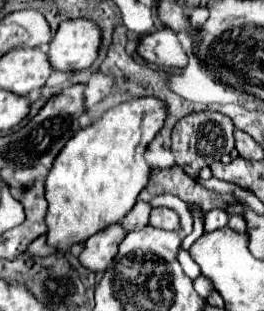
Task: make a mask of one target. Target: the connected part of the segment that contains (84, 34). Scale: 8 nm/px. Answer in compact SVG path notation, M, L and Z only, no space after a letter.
M89 19L63 21L49 43L49 63L55 71L81 71L91 67L101 43L99 27Z

